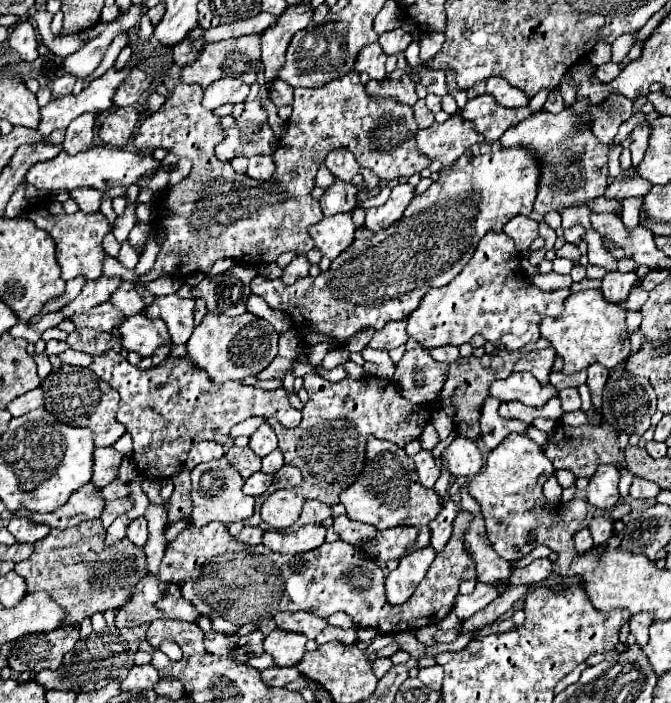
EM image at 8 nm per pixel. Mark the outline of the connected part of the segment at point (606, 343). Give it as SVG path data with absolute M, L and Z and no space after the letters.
M586 289L572 293L564 301L564 311L560 317L548 317L540 321L540 335L550 341L556 353L564 359L564 373L576 373L592 363L602 363L606 369L616 367L630 353L630 343L624 341L626 335L626 315L618 303L604 301L600 289Z

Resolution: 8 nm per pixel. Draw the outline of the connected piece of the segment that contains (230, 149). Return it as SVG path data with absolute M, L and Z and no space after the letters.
M258 101L246 103L244 119L236 121L236 127L226 129L226 139L216 147L216 155L222 161L230 161L236 155L272 155L278 139L274 137L264 111Z

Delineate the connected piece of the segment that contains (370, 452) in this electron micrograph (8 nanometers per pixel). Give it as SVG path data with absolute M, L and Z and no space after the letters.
M368 437L364 469L360 477L340 493L340 503L352 521L370 523L380 531L396 525L428 525L442 509L438 493L418 483L414 459L406 455L404 447L376 437Z

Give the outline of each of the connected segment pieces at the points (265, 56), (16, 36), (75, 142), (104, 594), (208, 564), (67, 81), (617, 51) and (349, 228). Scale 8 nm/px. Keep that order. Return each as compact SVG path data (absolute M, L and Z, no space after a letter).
M302 1L298 5L288 7L274 25L264 29L260 33L262 39L262 61L266 67L266 83L272 81L272 77L278 77L278 67L284 63L284 53L288 47L288 41L292 35L312 21L314 9L308 1Z
M22 21L20 25L16 25L8 37L10 47L14 51L18 51L18 55L24 61L34 61L38 59L38 37L36 37L36 29L32 27L30 21Z
M84 113L68 125L62 147L72 155L88 151L88 147L92 147L92 135L94 135L94 113Z
M88 519L62 531L50 529L46 537L34 543L34 553L14 567L26 583L26 593L46 591L66 611L60 627L74 627L94 613L120 609L128 601L134 585L148 575L142 547L128 539L108 547L104 545L104 537L105 528L100 525L100 519Z
M470 511L458 513L450 541L446 543L444 551L436 555L426 577L422 579L414 595L404 605L388 603L386 591L384 591L384 569L374 557L368 557L368 553L356 545L350 545L346 541L334 541L334 543L322 543L320 547L304 551L304 553L282 555L282 553L270 551L264 545L250 547L240 541L234 541L230 533L226 531L226 527L218 521L212 521L204 527L190 525L172 543L168 543L164 559L160 563L158 577L162 581L182 583L182 595L196 605L196 611L200 615L208 615L212 619L212 629L220 633L248 635L260 629L262 625L266 625L278 611L300 611L300 609L314 609L314 613L320 617L330 617L336 611L344 611L352 617L356 627L372 627L380 633L412 631L412 629L440 623L452 611L454 597L458 595L458 585L466 579L476 579L474 557L466 551L464 539L462 539L470 521L472 521Z
M64 73L64 75L62 75L60 79L56 79L54 85L52 85L52 93L54 93L54 97L64 95L64 93L70 93L72 87L74 87L74 83L76 83L76 77L72 77L70 73Z
M634 35L632 37L618 37L612 43L612 47L614 47L614 51L612 51L612 63L622 63L622 59L628 55L628 51L630 51L632 45L634 45Z
M336 213L310 225L308 233L324 257L336 259L354 241L354 229L350 213Z

